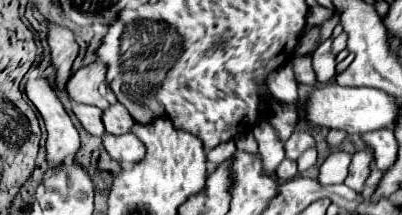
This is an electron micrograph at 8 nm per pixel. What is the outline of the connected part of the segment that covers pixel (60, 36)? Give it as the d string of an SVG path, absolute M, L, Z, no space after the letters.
M49 22L47 42L51 48L51 62L57 68L57 88L63 88L65 80L71 74L71 64L77 58L79 44L67 26L57 26L53 22Z

